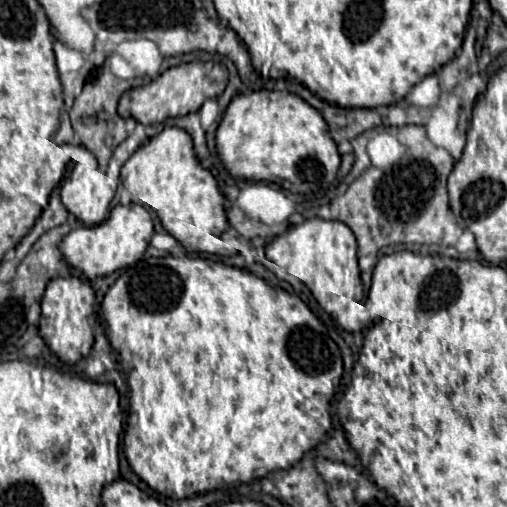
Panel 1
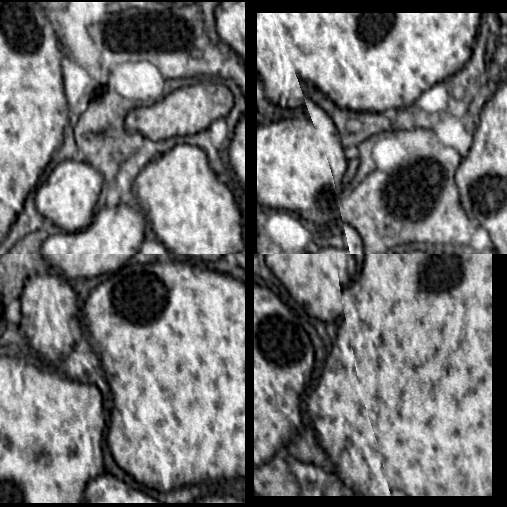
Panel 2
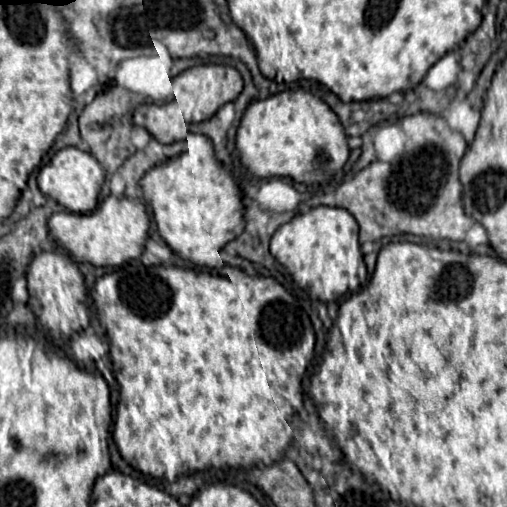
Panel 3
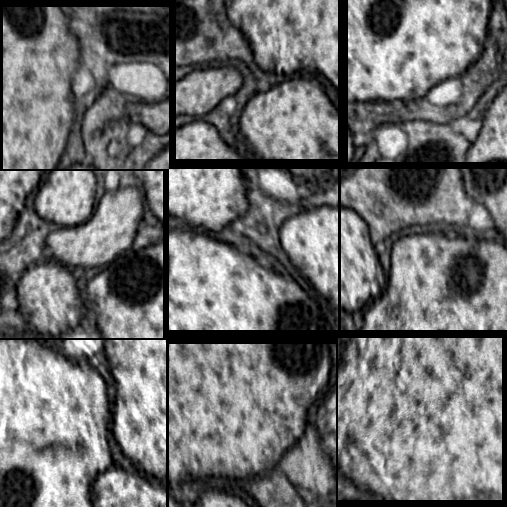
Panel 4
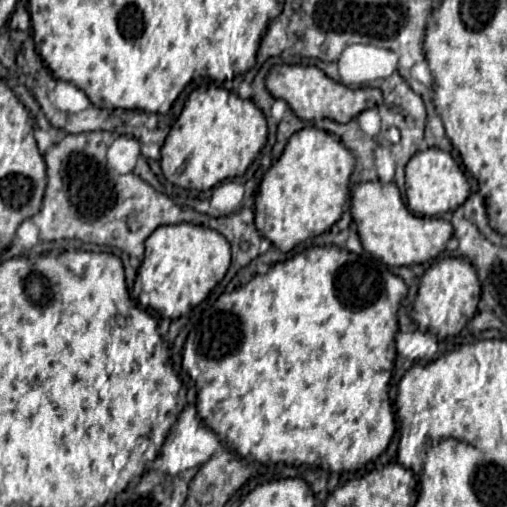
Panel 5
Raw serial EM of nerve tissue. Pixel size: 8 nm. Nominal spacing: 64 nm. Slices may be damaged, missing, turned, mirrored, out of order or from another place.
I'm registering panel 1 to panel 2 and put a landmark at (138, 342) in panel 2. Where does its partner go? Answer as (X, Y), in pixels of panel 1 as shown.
(157, 330)

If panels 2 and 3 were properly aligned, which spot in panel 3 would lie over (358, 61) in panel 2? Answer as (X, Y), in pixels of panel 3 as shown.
(363, 52)

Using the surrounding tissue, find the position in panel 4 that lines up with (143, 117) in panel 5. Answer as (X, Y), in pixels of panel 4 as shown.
(370, 106)

